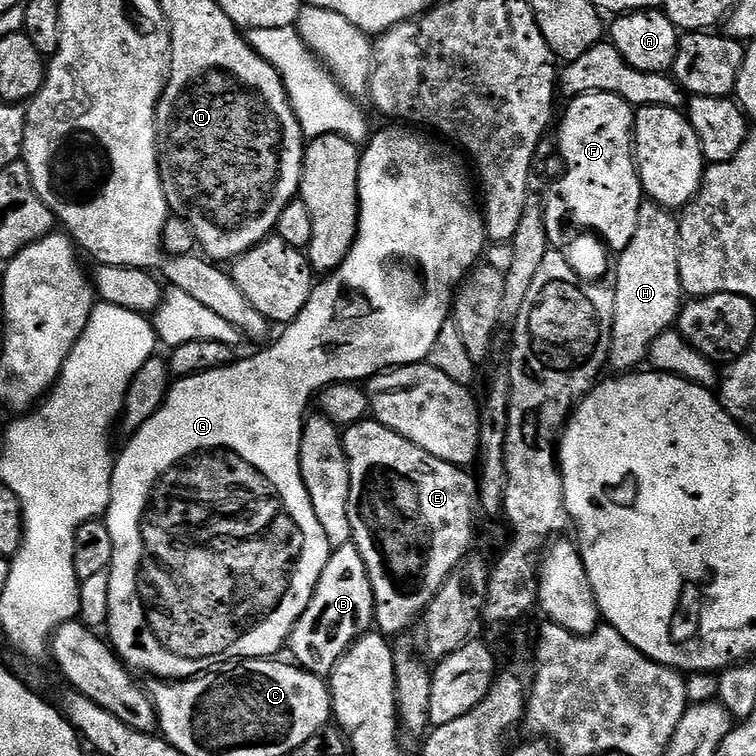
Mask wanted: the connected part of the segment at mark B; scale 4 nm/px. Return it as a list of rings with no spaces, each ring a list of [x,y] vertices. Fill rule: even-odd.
[[[343,544],[326,562],[326,570],[322,570],[322,578],[310,598],[310,606],[306,606],[306,614],[298,618],[292,628],[292,637],[286,641],[287,647],[292,647],[291,659],[307,672],[327,678],[348,647],[373,627],[375,619],[374,590],[362,562],[362,554],[358,554],[355,544]]]

